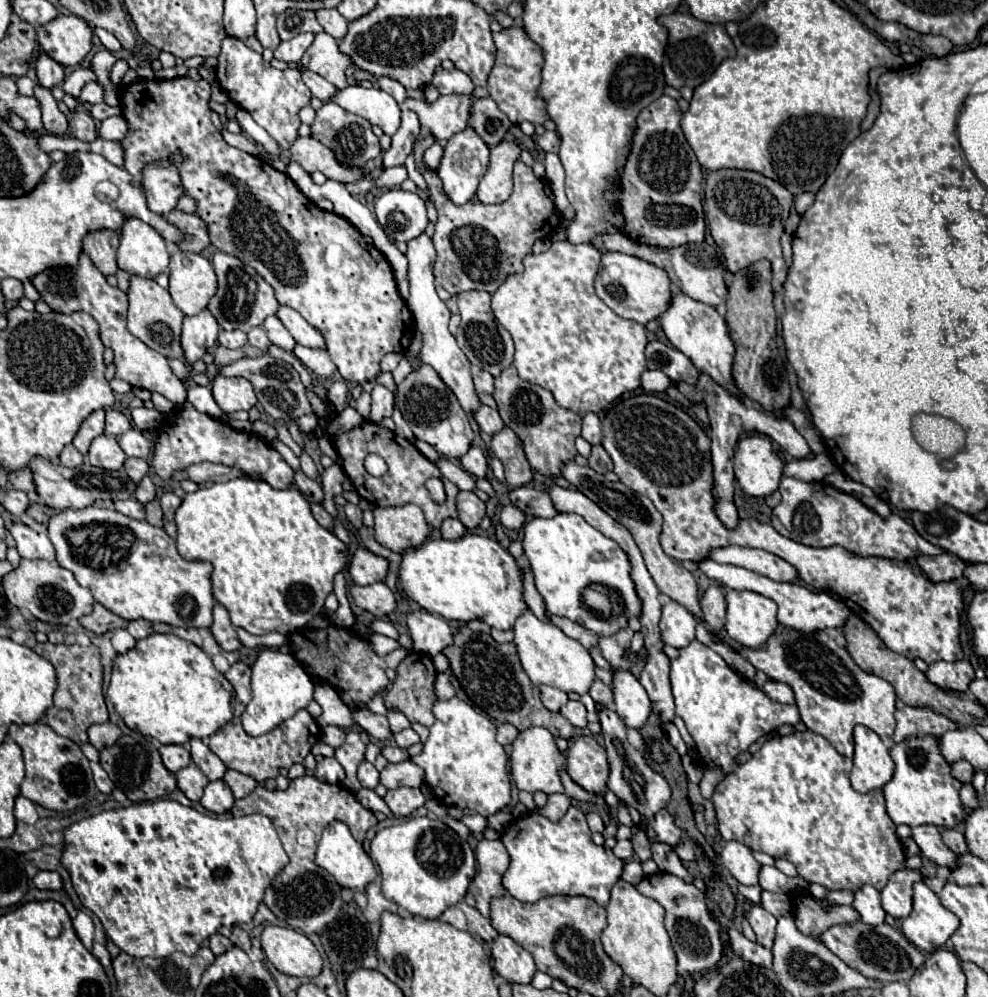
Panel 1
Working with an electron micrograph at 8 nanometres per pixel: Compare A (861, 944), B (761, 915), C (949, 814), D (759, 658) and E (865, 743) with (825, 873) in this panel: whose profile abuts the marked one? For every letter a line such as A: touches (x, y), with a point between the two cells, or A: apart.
A: apart
B: apart
C: touches (886, 809)
D: touches (830, 743)
E: touches (853, 787)

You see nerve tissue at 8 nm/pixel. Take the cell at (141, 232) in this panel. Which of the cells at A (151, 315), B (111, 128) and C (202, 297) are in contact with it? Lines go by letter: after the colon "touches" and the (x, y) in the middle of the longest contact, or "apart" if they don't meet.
A: touches (142, 276)
B: apart
C: touches (168, 262)

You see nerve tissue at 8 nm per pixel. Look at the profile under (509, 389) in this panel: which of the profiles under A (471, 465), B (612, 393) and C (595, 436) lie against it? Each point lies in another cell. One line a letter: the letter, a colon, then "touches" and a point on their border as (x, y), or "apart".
A: apart
B: touches (546, 389)
C: touches (580, 425)

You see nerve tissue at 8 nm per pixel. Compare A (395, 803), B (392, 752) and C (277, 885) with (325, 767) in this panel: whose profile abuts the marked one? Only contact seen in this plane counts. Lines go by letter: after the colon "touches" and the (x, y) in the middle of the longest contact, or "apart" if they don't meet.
A: apart
B: apart
C: touches (327, 782)

